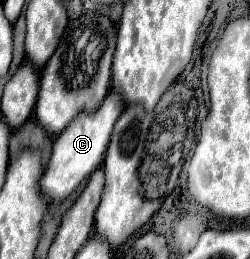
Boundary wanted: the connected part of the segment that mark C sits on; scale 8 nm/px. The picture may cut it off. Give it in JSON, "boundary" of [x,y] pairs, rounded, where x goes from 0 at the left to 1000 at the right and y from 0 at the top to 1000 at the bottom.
{"boundary":[[[444,347],[436,371],[396,409],[396,425],[380,425],[364,440],[316,440],[276,479],[276,494],[260,494],[260,510],[244,510],[244,525],[212,556],[212,587],[204,587],[196,633],[180,649],[180,672],[164,680],[164,749],[188,772],[252,780],[380,649],[404,641],[444,510],[452,510],[452,479],[468,471],[492,417],[500,417],[500,402],[492,402],[484,371]]]}

